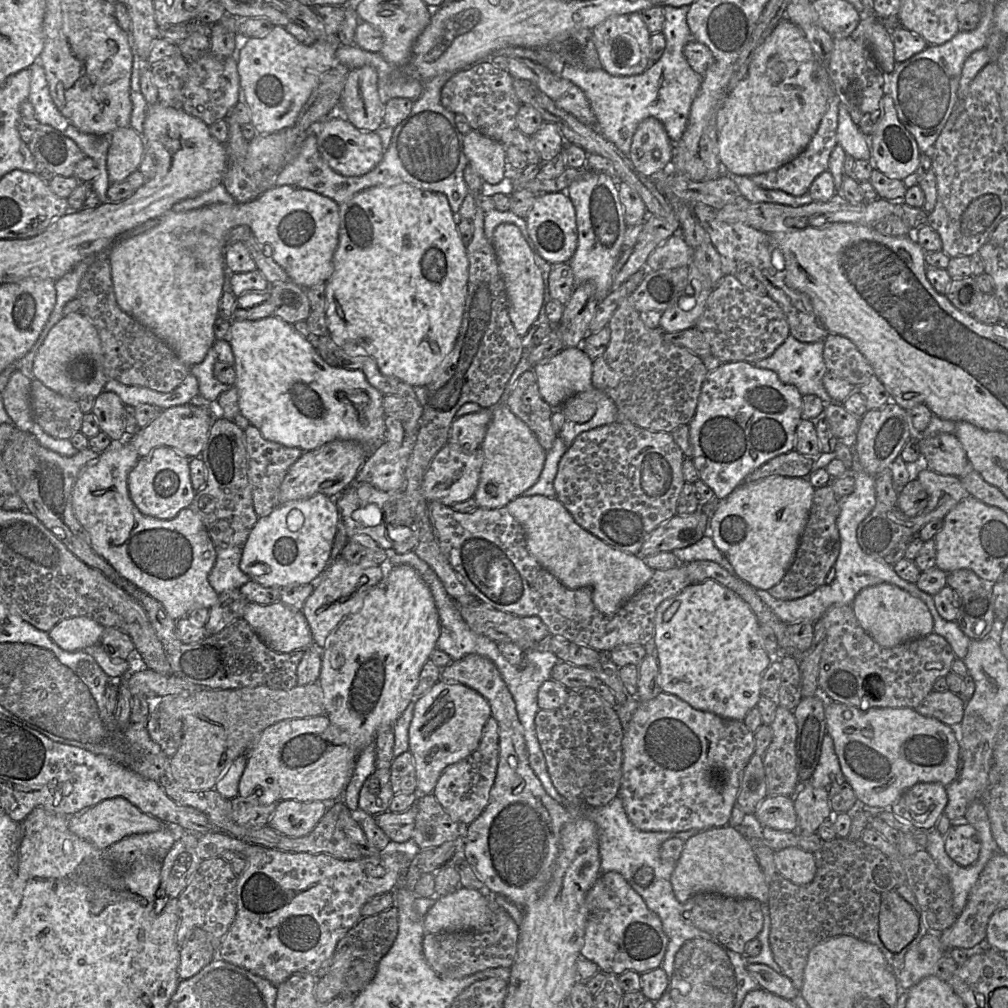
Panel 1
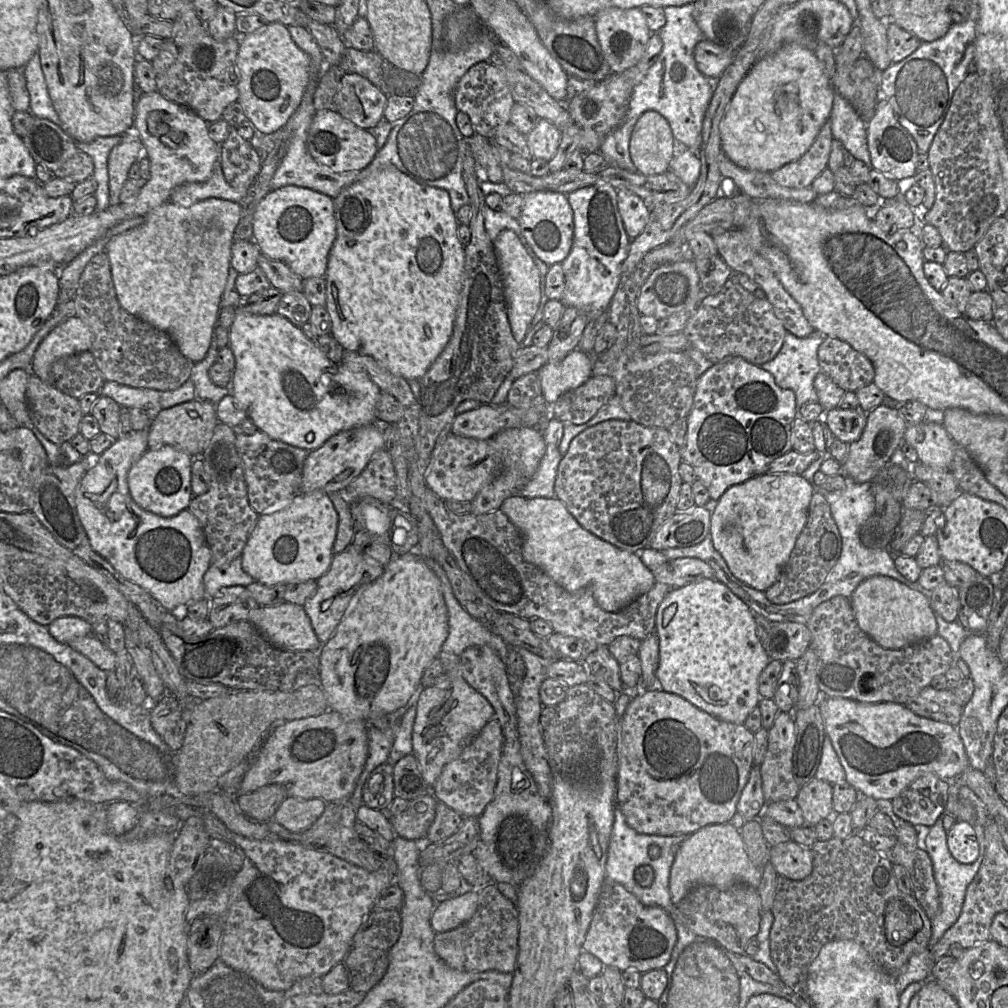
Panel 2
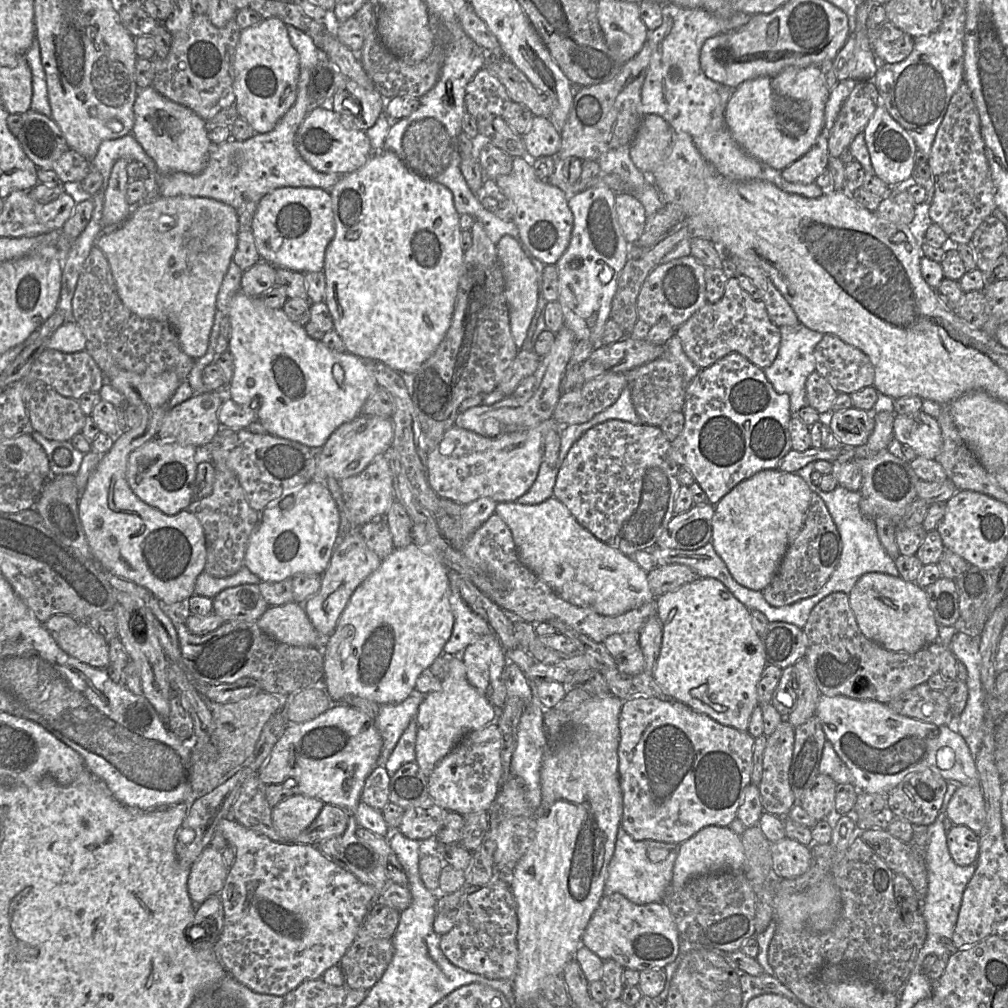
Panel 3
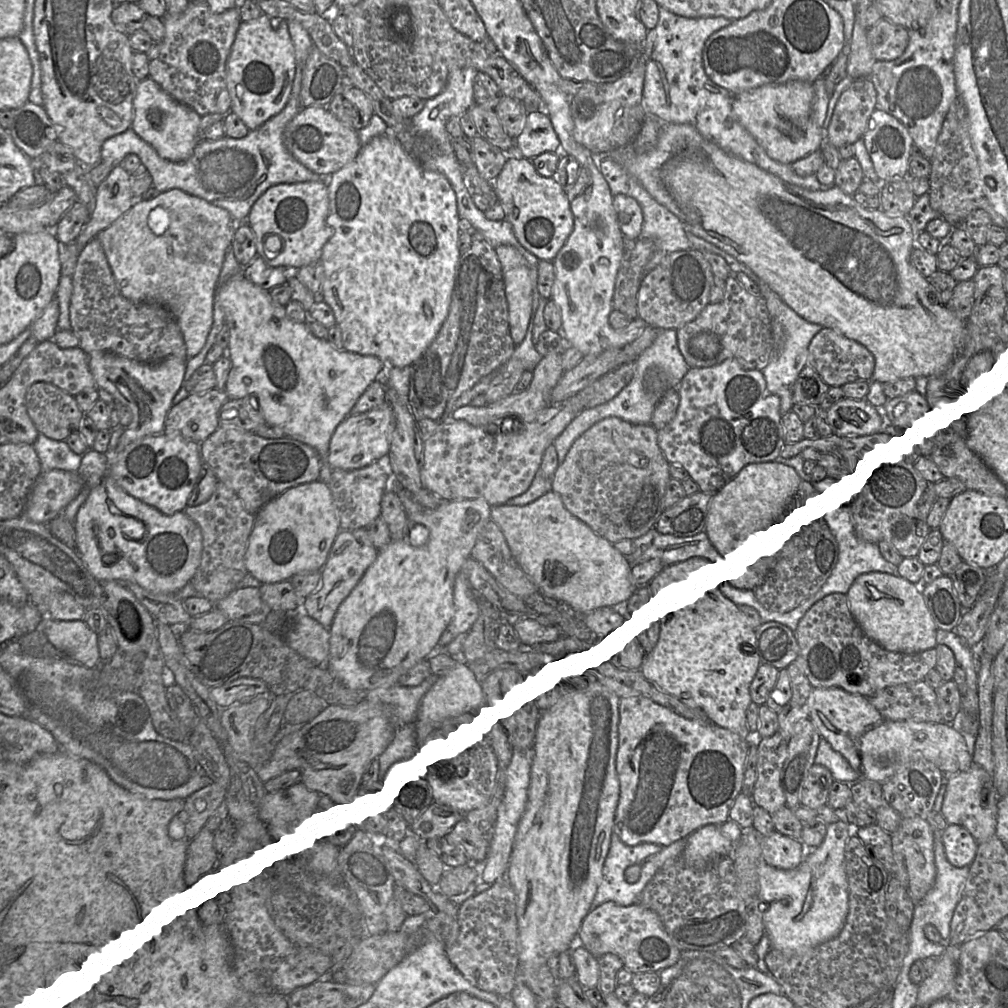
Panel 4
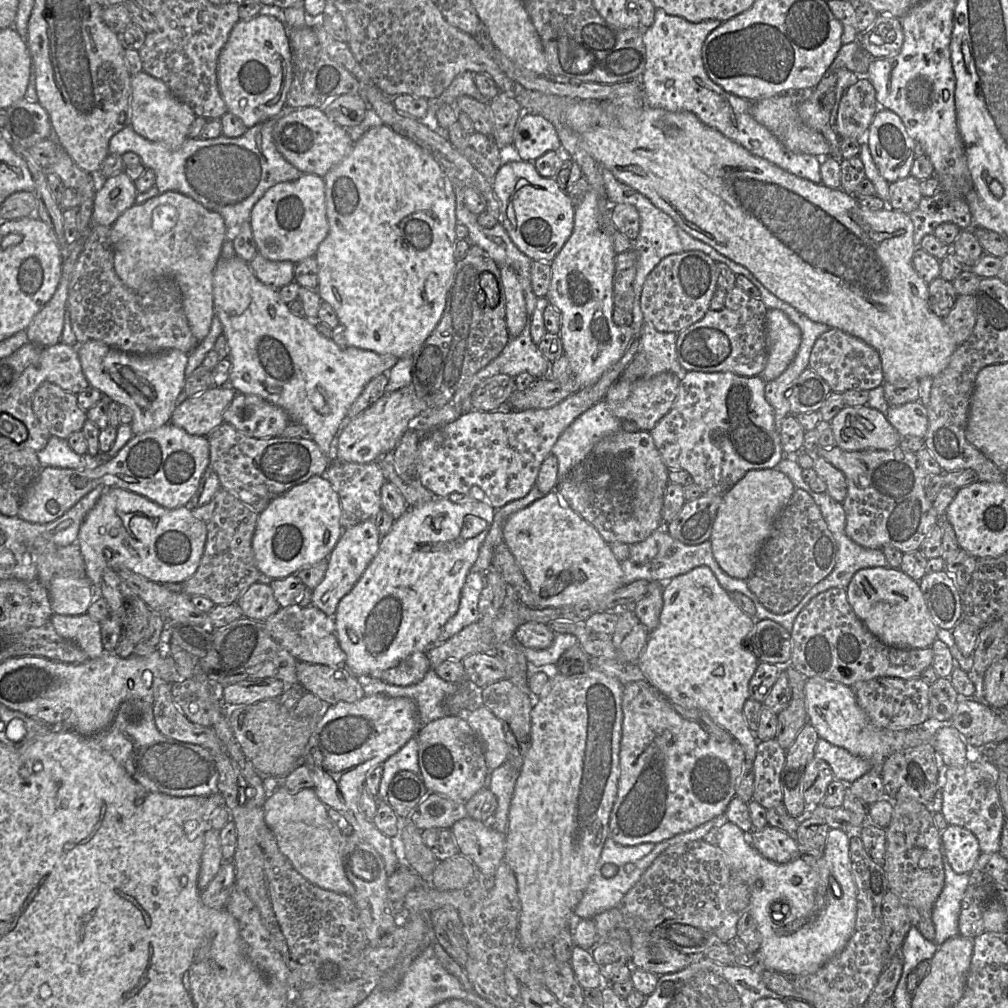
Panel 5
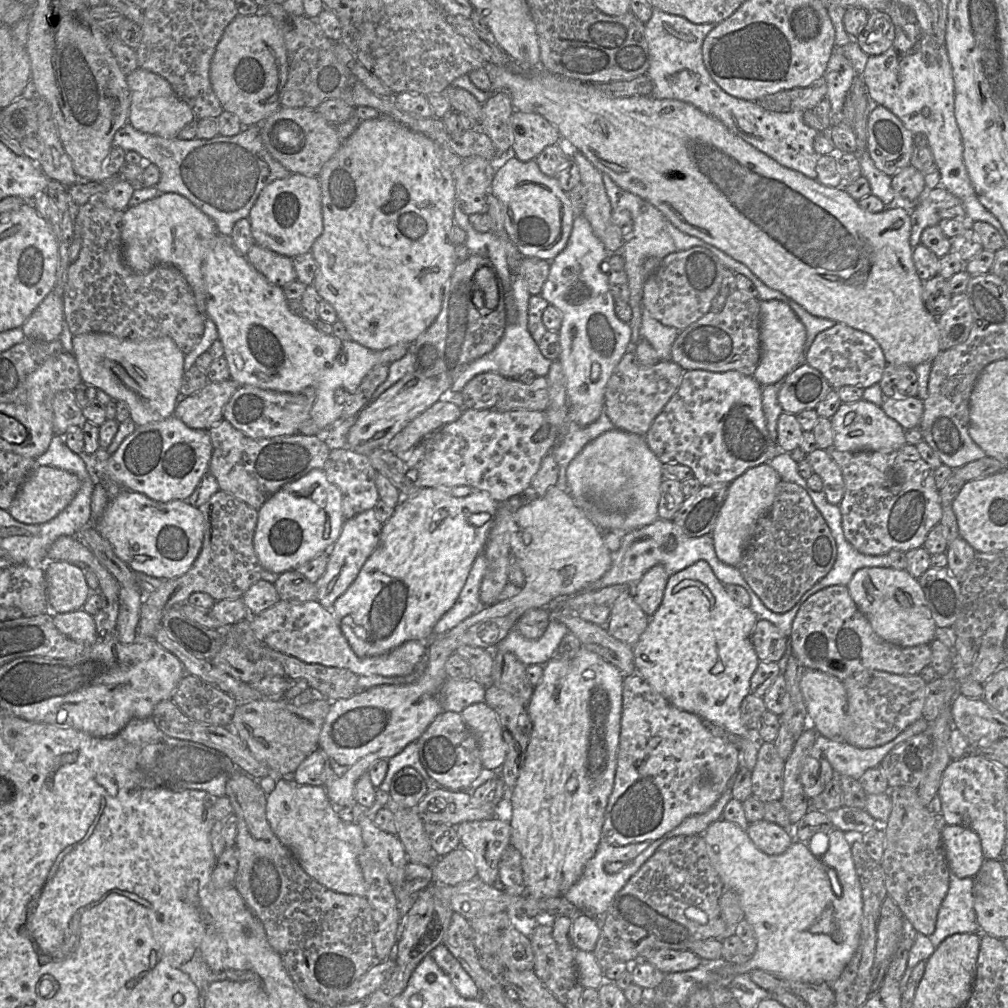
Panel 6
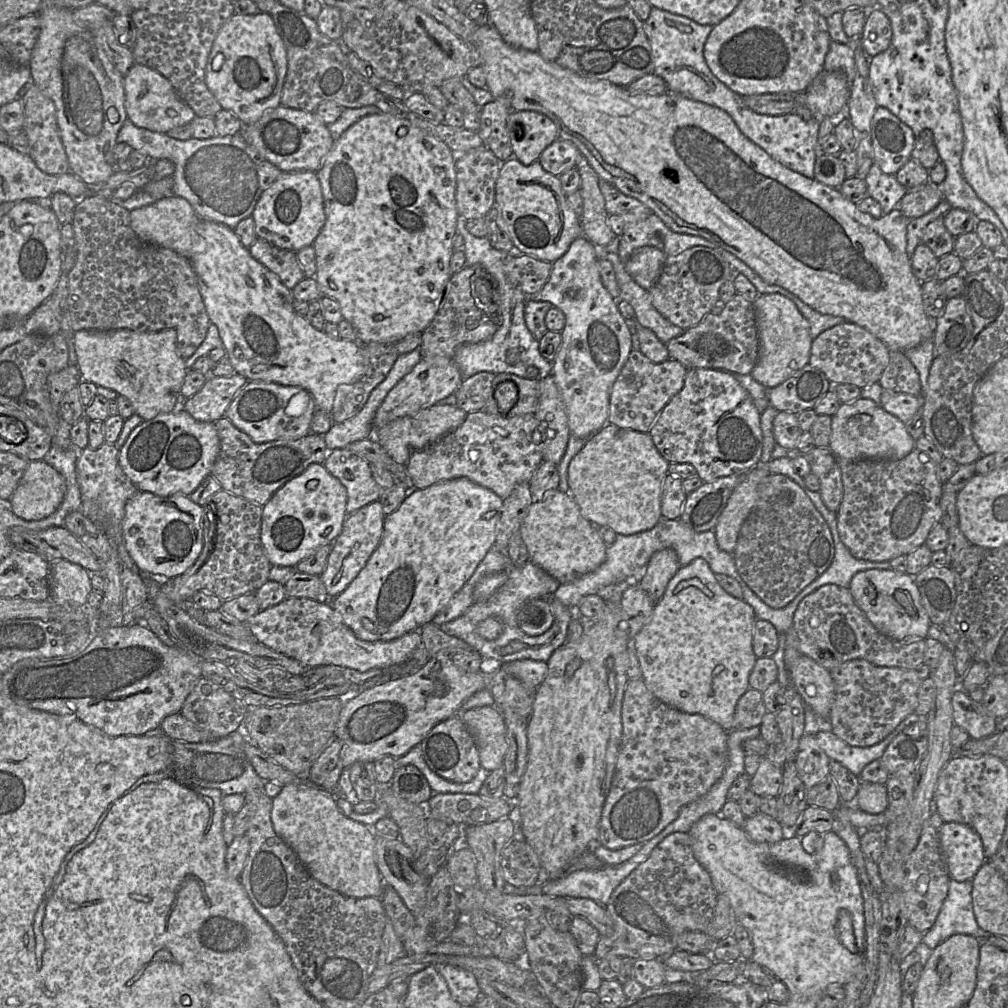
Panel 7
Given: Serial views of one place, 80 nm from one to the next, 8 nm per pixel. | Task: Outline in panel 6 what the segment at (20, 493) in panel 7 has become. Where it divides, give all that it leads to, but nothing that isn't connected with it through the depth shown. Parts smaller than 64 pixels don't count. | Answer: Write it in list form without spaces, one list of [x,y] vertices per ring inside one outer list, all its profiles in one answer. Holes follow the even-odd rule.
[[[35,465],[20,487],[8,511],[14,519],[25,524],[48,522],[69,505],[80,485],[80,480],[73,473],[52,466]]]

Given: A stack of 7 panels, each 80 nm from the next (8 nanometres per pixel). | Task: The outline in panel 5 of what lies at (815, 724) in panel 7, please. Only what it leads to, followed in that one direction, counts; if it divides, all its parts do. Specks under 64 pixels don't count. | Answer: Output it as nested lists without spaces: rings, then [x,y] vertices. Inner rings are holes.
[[[819,738],[814,754],[815,757],[830,765],[836,780],[846,785],[853,783],[871,770],[877,770],[871,761],[853,755],[848,750],[833,745],[825,739]]]

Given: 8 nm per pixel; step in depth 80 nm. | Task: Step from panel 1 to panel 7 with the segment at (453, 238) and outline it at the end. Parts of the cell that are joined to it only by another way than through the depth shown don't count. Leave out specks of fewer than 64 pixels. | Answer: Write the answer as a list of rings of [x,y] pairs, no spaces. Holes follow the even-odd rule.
[[[378,112],[366,115],[351,125],[335,142],[316,171],[320,181],[325,223],[312,247],[316,257],[316,279],[322,295],[336,300],[343,319],[355,329],[360,343],[396,343],[411,333],[422,333],[439,310],[446,285],[451,277],[450,260],[454,252],[453,236],[456,234],[458,210],[456,206],[456,154],[442,141],[409,120],[393,114]]]

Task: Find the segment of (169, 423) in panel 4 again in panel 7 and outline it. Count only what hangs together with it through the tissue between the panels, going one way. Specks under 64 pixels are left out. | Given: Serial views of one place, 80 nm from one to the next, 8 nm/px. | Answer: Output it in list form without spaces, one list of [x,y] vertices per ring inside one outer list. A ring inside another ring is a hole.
[[[236,372],[231,376],[209,375],[201,389],[184,401],[182,409],[197,421],[214,423],[225,415],[233,398],[247,382],[246,377]]]

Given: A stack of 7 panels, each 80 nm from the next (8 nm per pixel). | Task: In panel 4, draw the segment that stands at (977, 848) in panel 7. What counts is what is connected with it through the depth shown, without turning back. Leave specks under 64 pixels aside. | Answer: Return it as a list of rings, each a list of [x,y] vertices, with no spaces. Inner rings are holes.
[[[948,825],[941,832],[941,839],[949,863],[956,868],[969,868],[979,845],[971,833],[962,826]]]

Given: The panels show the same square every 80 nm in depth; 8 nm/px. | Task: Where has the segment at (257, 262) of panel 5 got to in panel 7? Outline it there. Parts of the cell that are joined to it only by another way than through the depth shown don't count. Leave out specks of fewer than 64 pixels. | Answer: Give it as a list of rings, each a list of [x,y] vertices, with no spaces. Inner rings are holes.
[[[256,238],[248,249],[251,256],[277,274],[288,289],[292,290],[298,282],[305,278],[296,252],[278,248],[260,238]]]

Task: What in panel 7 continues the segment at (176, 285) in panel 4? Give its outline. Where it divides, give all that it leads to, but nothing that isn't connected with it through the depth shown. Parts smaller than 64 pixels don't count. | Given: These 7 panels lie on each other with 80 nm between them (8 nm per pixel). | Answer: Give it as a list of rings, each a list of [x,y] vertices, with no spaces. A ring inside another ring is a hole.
[[[171,195],[154,203],[129,211],[130,227],[142,241],[171,249],[179,255],[191,259],[193,254],[206,248],[204,238],[197,233],[200,218],[189,202],[183,197]]]

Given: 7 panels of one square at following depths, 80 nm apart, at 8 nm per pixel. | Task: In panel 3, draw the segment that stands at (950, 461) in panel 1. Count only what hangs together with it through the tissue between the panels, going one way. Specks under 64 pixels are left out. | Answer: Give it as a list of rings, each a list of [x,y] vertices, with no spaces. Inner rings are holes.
[[[922,410],[909,415],[896,414],[893,437],[926,459],[935,459],[942,450],[942,434],[937,419]]]

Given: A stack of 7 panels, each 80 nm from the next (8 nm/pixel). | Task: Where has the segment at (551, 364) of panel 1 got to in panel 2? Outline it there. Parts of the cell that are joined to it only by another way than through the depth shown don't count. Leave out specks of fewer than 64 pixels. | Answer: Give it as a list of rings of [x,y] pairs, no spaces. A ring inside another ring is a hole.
[[[573,350],[558,363],[547,363],[536,373],[545,400],[553,405],[561,395],[576,389],[592,376],[593,357]]]

